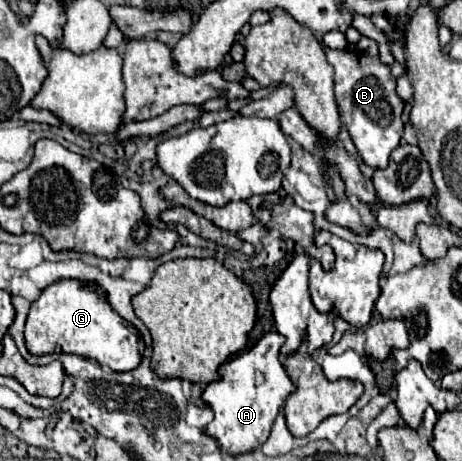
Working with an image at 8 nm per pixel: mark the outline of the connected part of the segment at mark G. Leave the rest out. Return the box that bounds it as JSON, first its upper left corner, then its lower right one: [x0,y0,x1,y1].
[25,280,145,372]

